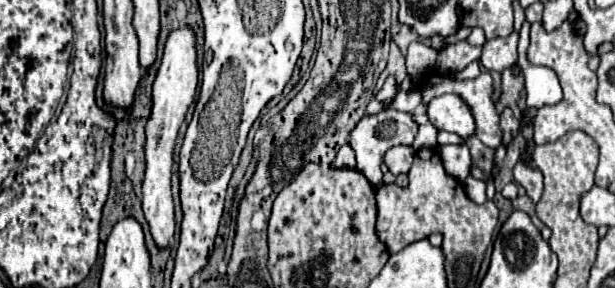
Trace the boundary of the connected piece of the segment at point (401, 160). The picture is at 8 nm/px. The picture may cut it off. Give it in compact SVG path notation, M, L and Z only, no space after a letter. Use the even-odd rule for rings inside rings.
M393 146L385 154L385 164L393 174L407 174L413 162L415 150L411 146Z

